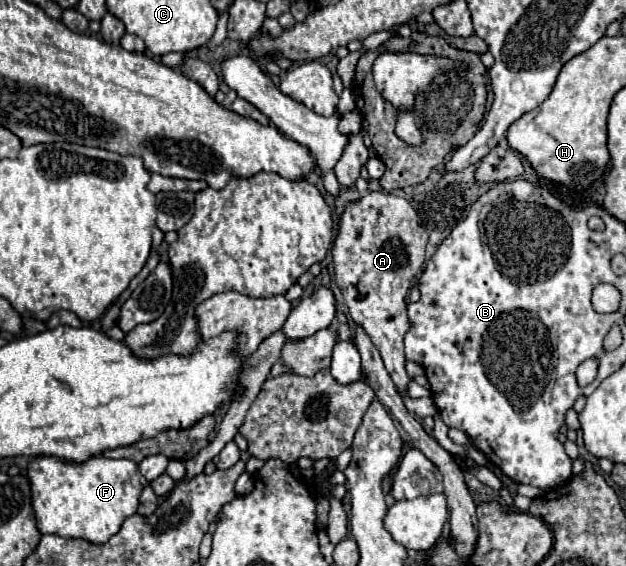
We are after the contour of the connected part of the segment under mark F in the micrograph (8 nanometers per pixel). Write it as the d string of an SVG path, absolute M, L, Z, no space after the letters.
M41 456L29 464L27 476L31 480L33 508L37 516L37 528L41 530L41 534L83 538L91 544L105 544L113 534L119 532L123 520L137 512L141 490L147 486L147 480L143 478L139 466L133 460L113 460L105 456L91 456L85 462L67 462L57 456Z

